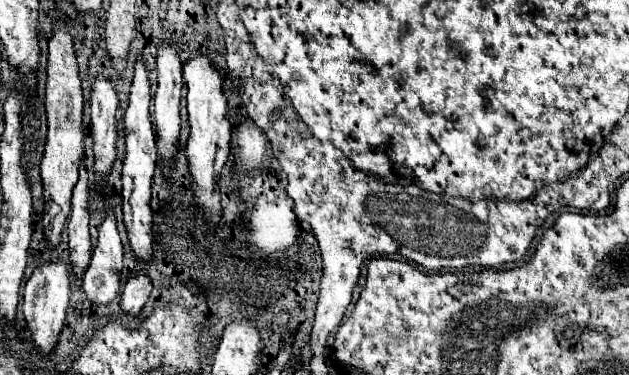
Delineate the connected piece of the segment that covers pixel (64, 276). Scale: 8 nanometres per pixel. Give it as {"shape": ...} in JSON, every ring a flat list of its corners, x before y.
{"shape":[[60,261,58,263,44,263,34,271,34,275,30,277,30,281,24,287,22,311,24,311,24,317,26,317,30,335,32,335,32,343,42,357,52,355,58,345,58,335,64,325,68,297,70,297,70,267,72,265,64,265]]}

